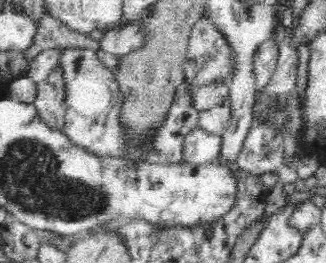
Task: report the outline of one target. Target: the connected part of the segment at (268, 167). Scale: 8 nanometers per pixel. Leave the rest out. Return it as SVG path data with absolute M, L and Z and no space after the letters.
M255 123L239 153L238 167L253 176L277 173L281 181L294 182L295 170L283 162L283 151L283 136Z

